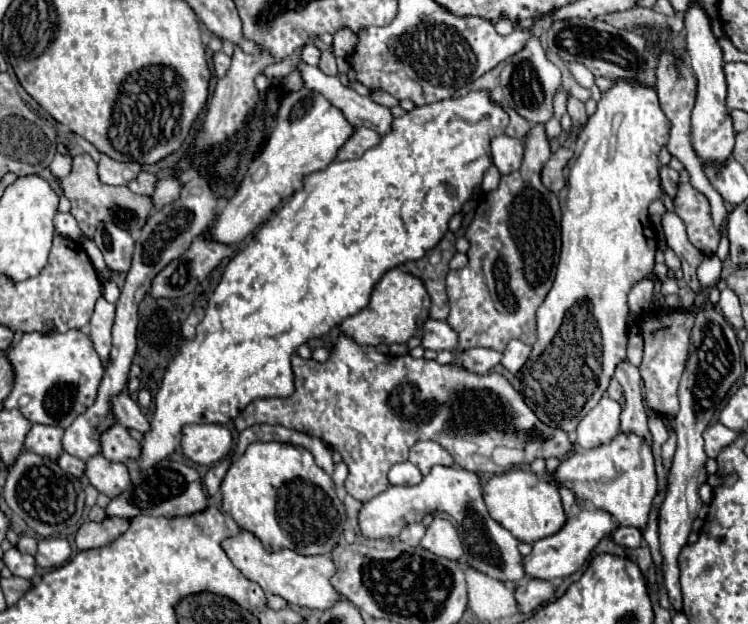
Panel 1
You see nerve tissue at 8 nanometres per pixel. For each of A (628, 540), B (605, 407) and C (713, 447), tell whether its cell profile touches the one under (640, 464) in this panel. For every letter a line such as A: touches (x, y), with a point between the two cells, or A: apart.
A: touches (630, 525)
B: touches (599, 445)
C: apart

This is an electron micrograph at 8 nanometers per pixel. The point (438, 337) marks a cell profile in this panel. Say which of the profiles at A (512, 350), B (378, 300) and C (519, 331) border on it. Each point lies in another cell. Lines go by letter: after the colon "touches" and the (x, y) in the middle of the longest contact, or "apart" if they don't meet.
A: apart
B: touches (420, 325)
C: touches (455, 333)

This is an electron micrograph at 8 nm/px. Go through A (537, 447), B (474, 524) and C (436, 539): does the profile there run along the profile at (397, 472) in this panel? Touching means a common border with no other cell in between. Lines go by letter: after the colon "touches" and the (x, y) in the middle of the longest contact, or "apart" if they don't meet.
A: touches (389, 470)
B: touches (409, 484)
C: apart

